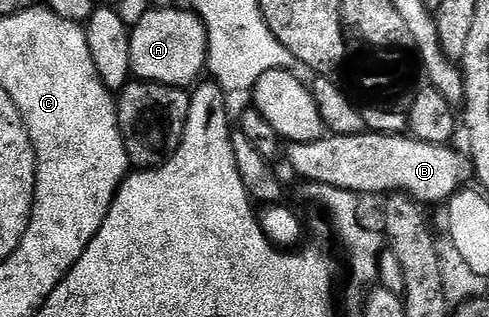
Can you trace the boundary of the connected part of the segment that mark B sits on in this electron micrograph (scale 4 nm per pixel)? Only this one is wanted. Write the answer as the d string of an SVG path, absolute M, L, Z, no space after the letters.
M327 133L311 142L291 142L285 147L284 158L290 161L290 166L299 174L299 179L307 182L344 188L359 196L385 196L397 192L407 194L409 198L415 198L423 204L449 203L471 177L472 167L467 155L457 154L453 145L428 144L405 133L370 133L352 136Z

